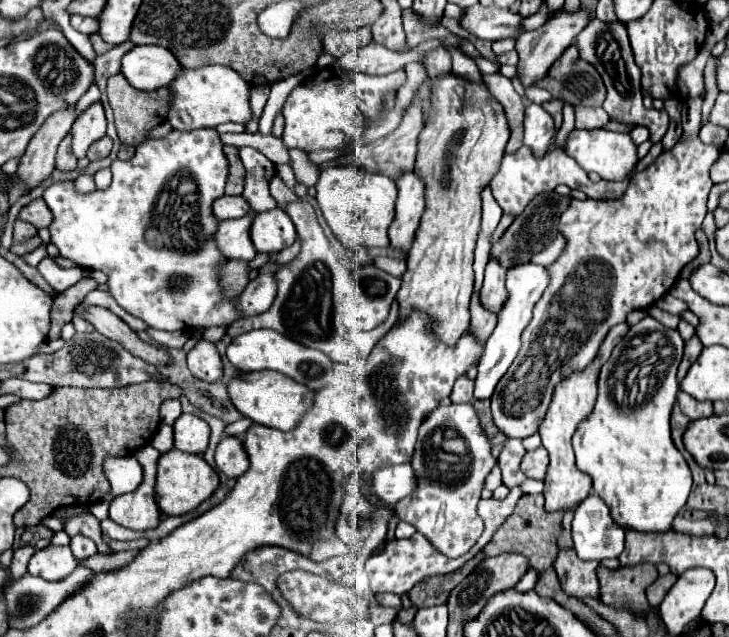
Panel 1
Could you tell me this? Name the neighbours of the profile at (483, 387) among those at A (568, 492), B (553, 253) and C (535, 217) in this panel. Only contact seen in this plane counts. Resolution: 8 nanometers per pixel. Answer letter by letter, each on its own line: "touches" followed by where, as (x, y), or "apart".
A: apart
B: touches (539, 264)
C: touches (518, 265)

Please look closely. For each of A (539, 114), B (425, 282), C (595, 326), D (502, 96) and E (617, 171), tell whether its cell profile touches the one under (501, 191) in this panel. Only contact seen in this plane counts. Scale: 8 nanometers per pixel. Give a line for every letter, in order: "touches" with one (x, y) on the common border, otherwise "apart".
A: touches (532, 154)
B: touches (497, 169)
C: touches (612, 198)
D: touches (515, 151)
E: touches (575, 160)

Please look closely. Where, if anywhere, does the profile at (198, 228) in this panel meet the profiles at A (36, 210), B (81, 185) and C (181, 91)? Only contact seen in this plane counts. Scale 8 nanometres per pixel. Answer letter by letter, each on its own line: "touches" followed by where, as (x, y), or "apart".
A: touches (50, 209)
B: touches (80, 192)
C: touches (194, 129)

